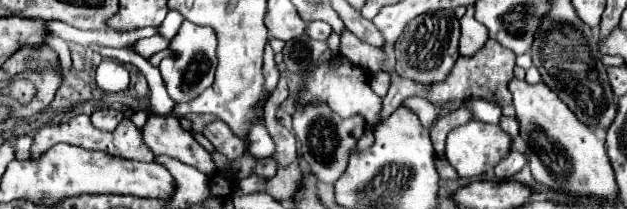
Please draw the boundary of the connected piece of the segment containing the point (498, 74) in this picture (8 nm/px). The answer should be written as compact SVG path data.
M488 40L476 54L458 56L452 72L442 82L436 82L436 84L430 84L430 86L424 86L424 84L414 82L410 78L402 78L396 70L392 70L392 72L388 72L390 88L388 88L388 94L384 96L382 114L388 116L392 112L392 104L400 104L408 96L420 96L420 98L426 98L428 102L432 102L438 108L436 120L440 120L440 118L456 112L456 110L472 112L470 102L474 98L488 100L488 102L492 102L496 106L510 106L512 104L512 96L510 96L510 92L508 92L508 88L504 84L508 82L508 78L512 78L514 62L516 62L516 54L512 50L500 46L496 40Z

